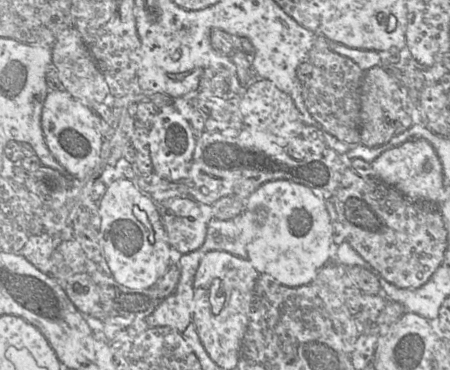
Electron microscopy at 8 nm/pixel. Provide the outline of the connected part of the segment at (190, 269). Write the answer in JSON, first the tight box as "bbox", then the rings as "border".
{"bbox":[145,249,209,334],"border":[[[209,249],[178,255],[180,278],[172,294],[163,299],[157,308],[145,318],[149,327],[170,327],[182,334],[192,322],[194,278],[202,257]]]}

